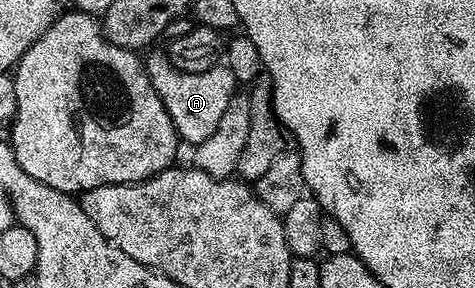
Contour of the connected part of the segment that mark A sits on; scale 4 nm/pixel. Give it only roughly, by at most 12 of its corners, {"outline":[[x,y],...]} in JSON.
{"outline":[[165,51],[143,64],[178,138],[219,127],[239,82],[228,65],[179,71]]}

